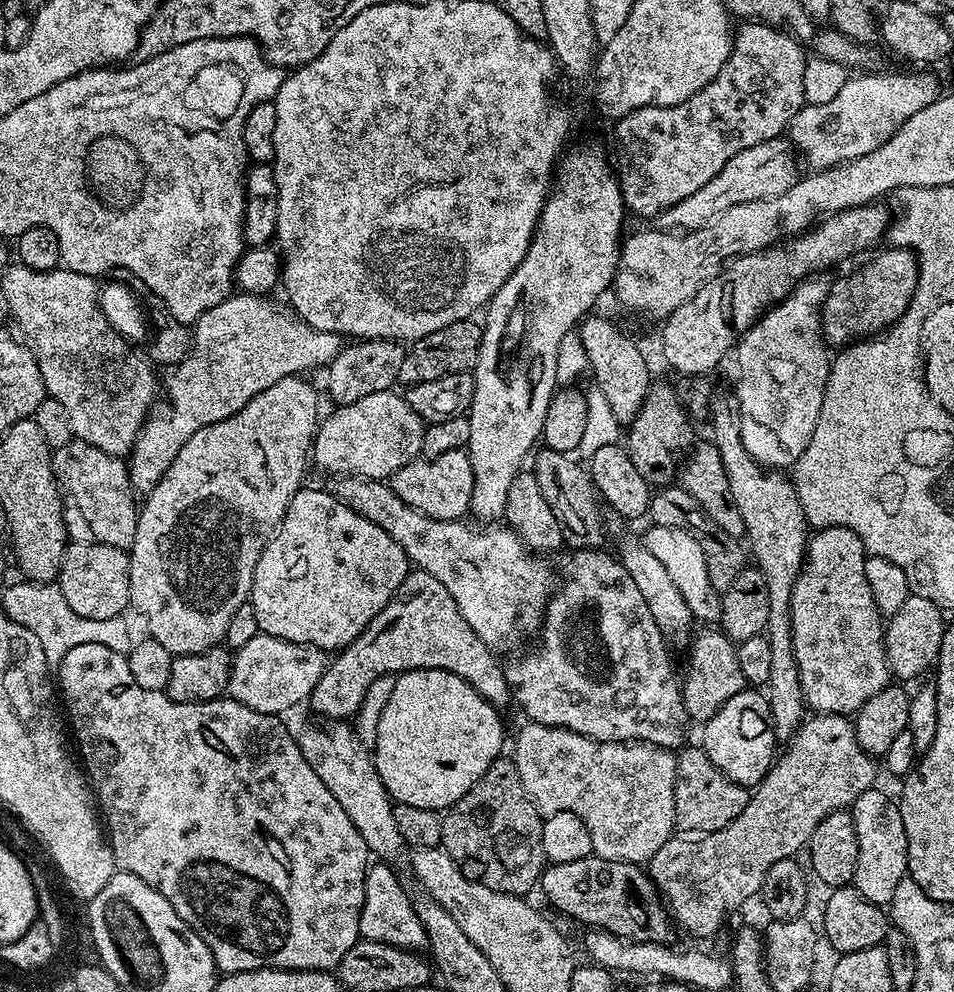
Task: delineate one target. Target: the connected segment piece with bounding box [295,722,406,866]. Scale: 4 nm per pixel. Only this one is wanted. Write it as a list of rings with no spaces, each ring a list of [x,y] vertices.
[[[336,722],[331,727],[332,733],[323,732],[320,728],[304,728],[301,732],[297,731],[295,733],[296,744],[302,750],[306,762],[310,762],[314,774],[318,774],[318,778],[322,778],[326,790],[330,790],[330,794],[334,794],[334,798],[338,798],[338,802],[342,802],[342,810],[346,810],[346,814],[350,814],[350,822],[354,822],[358,834],[362,834],[362,842],[366,842],[369,853],[377,861],[389,866],[396,866],[403,856],[405,859],[406,845],[402,834],[398,834],[398,825],[394,823],[394,801],[388,795],[386,786],[378,774],[373,753],[366,746],[362,746],[362,742],[356,736],[355,727],[351,723]]]

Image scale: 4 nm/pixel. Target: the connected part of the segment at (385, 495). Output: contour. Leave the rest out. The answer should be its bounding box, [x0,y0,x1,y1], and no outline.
[331,476,554,650]

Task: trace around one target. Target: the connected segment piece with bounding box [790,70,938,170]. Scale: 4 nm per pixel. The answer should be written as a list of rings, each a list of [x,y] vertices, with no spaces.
[[[912,70],[916,72],[892,72],[889,76],[872,76],[876,74],[856,74],[842,86],[842,91],[830,102],[821,104],[805,104],[794,114],[790,122],[791,143],[795,151],[804,155],[804,160],[809,164],[809,169],[823,170],[837,168],[849,160],[857,160],[882,146],[896,131],[910,118],[910,114],[918,114],[930,102],[934,102],[938,95],[936,80],[928,70]]]

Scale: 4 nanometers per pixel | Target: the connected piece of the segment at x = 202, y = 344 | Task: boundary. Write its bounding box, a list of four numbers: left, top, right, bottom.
[127,291,341,493]

